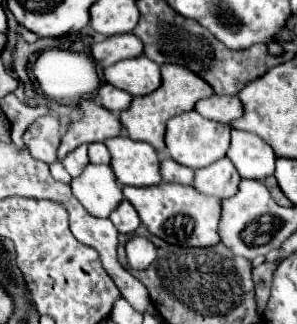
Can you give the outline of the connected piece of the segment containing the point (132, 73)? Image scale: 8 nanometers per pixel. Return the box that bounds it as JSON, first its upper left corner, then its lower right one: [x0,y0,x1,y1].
[104,55,160,97]

